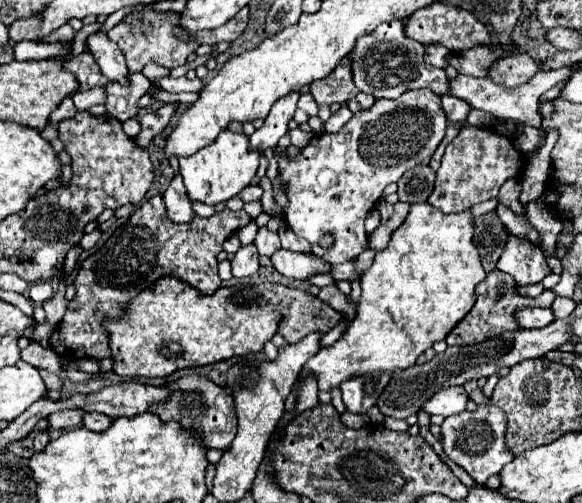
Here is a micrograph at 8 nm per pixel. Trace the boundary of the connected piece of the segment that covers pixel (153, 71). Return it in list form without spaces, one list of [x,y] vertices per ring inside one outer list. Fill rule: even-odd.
[[[148,63],[144,69],[142,69],[142,73],[150,79],[150,81],[154,81],[154,79],[160,79],[160,77],[166,77],[170,71],[166,69],[166,67],[162,67],[162,65],[156,65],[156,63]]]

